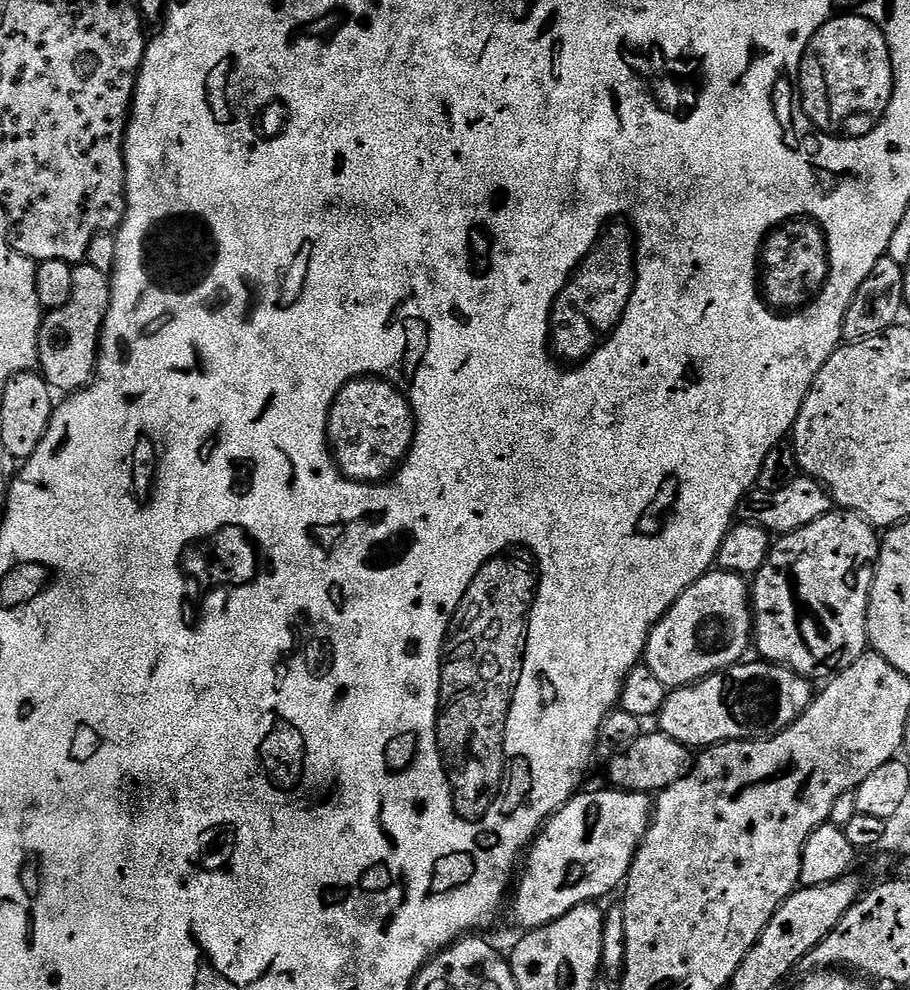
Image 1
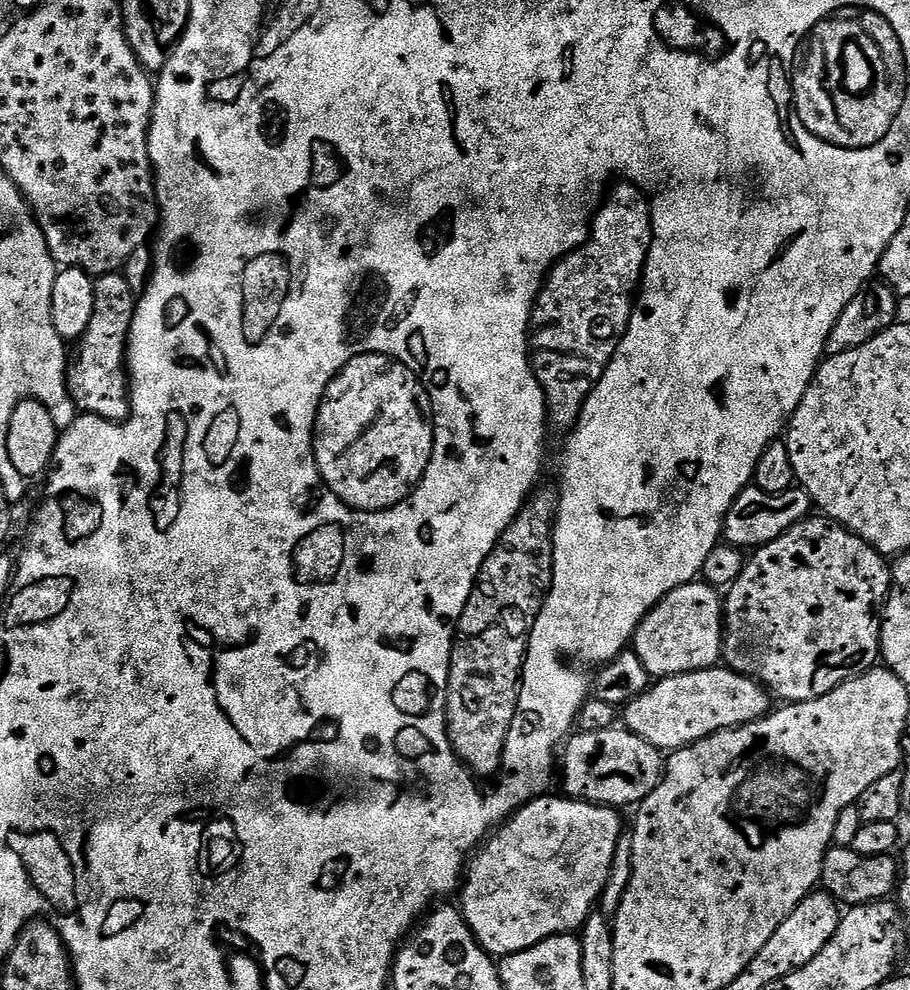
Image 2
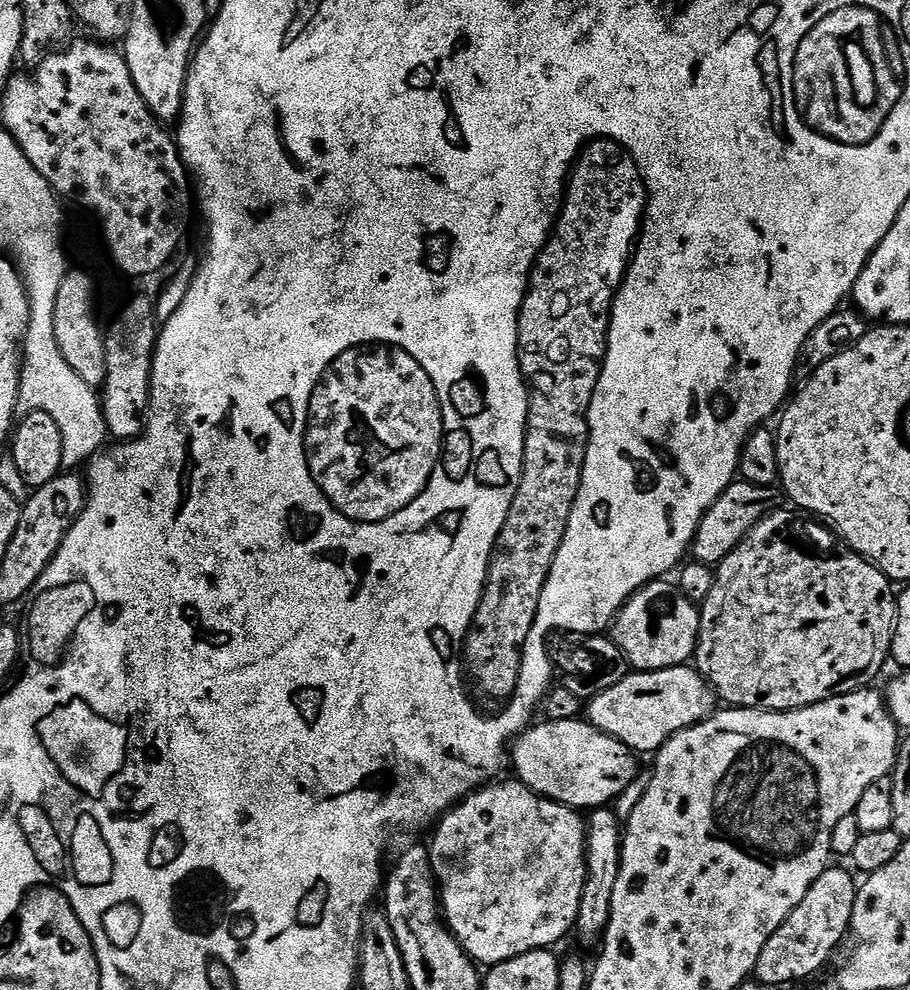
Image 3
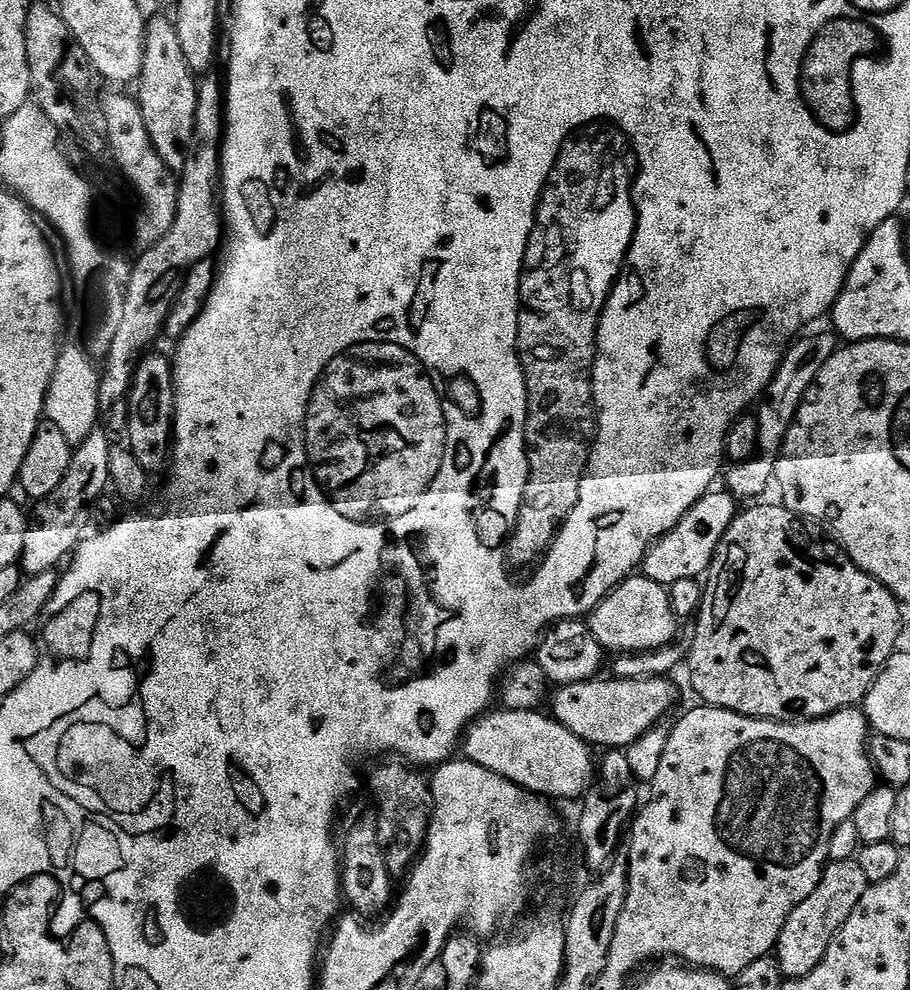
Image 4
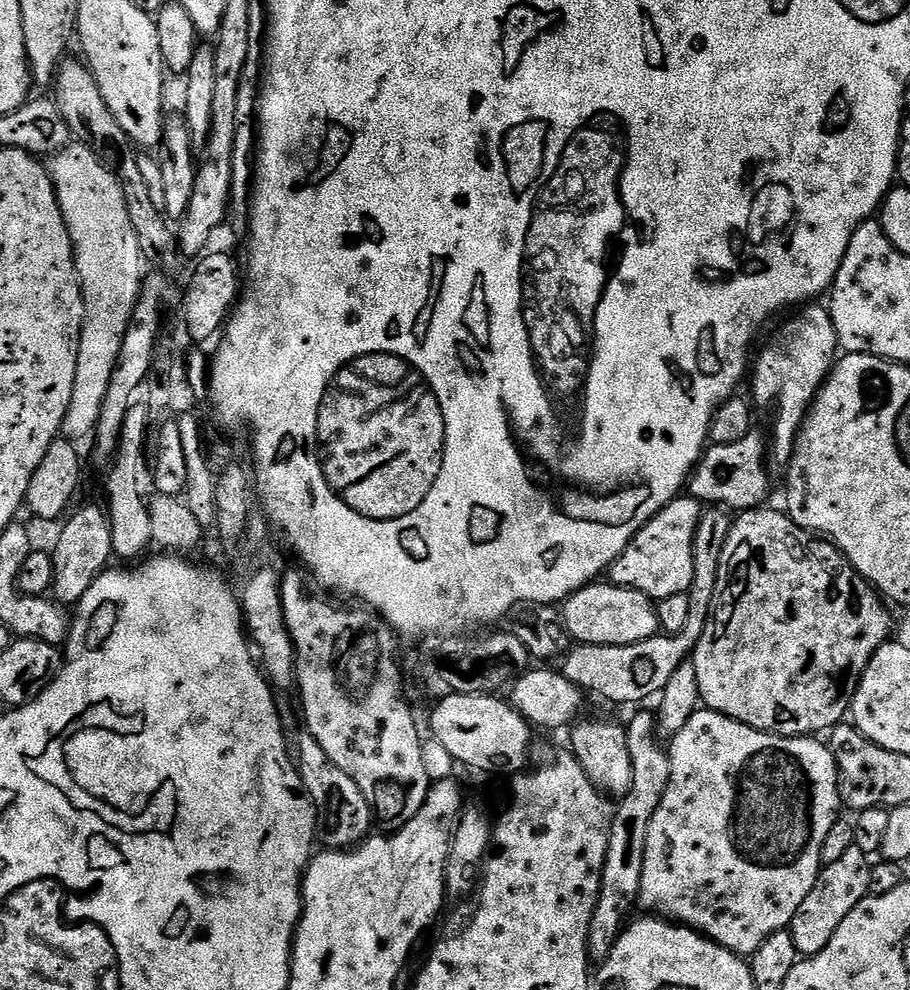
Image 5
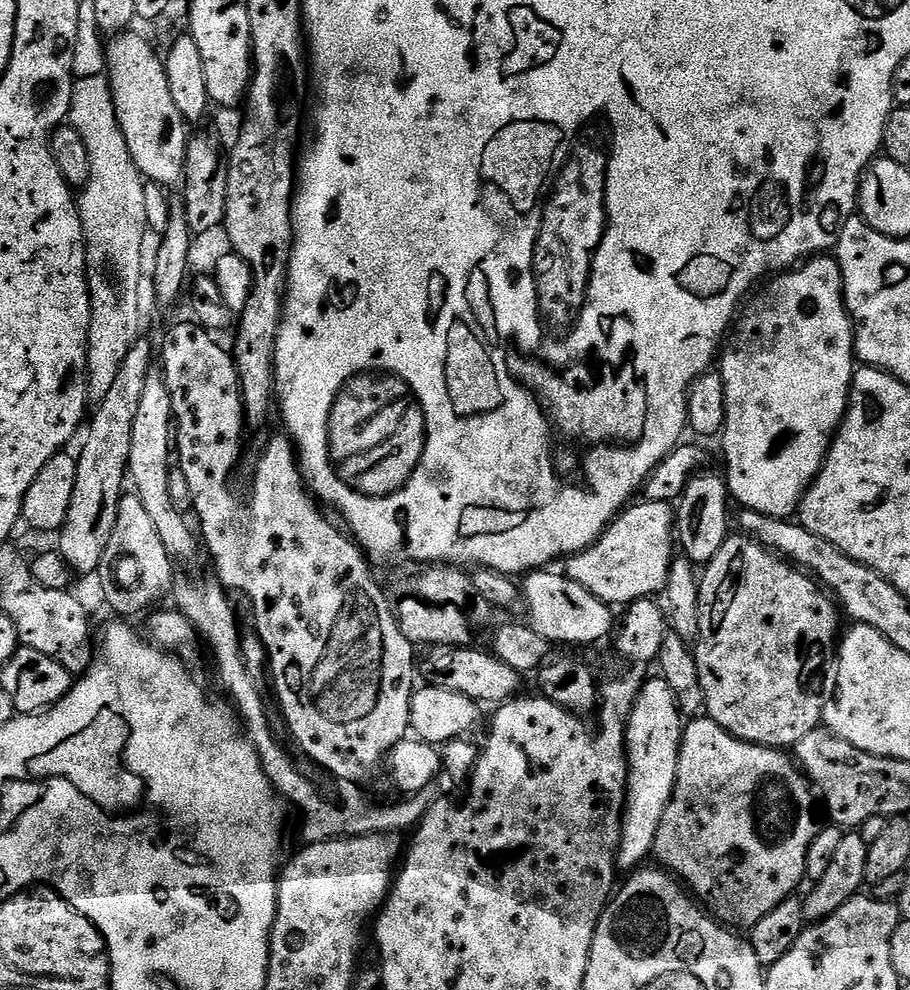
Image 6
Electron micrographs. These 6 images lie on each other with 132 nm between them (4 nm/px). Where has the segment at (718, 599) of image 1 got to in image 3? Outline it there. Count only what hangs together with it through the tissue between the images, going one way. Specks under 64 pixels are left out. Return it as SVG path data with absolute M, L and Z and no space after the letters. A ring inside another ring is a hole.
M667 579L653 580L645 588L635 592L634 595L624 603L610 629L611 639L626 654L629 665L633 669L642 672L653 672L654 670L666 670L684 666L696 655L696 643L700 633L700 610L697 605L690 603L685 596L680 595L675 587L668 585Z

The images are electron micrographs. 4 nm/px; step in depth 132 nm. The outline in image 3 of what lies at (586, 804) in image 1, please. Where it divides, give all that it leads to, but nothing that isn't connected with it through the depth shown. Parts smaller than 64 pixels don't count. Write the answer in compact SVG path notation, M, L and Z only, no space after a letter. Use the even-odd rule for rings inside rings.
M493 782L485 787L477 788L475 792L463 797L460 803L448 809L440 817L435 825L436 833L430 843L430 855L432 858L432 873L436 876L438 891L440 893L440 907L444 923L456 936L460 945L468 951L469 956L480 966L501 964L510 958L518 958L527 952L533 952L539 948L551 949L564 935L571 933L576 926L578 918L578 906L582 902L582 886L586 882L586 820L577 809L568 808L565 804L559 804L539 796L537 792L531 792L526 785L519 782L512 784L500 784Z

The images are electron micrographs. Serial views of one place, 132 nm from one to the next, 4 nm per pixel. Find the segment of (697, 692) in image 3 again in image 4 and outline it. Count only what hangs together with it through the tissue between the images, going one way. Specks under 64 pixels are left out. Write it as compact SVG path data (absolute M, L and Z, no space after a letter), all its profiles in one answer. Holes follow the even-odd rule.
M662 676L604 679L583 680L557 687L550 700L552 719L566 726L570 734L578 734L580 740L597 749L628 749L636 739L642 738L652 727L661 723L664 715L676 704L676 688L671 684L671 679Z

